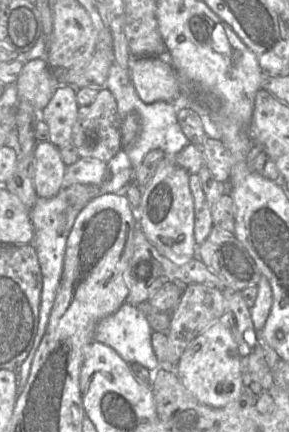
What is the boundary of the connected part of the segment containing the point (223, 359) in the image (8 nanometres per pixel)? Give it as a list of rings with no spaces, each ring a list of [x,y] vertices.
[[[224,319],[212,323],[190,342],[174,370],[186,390],[204,405],[222,408],[235,401],[242,393],[240,356]]]

